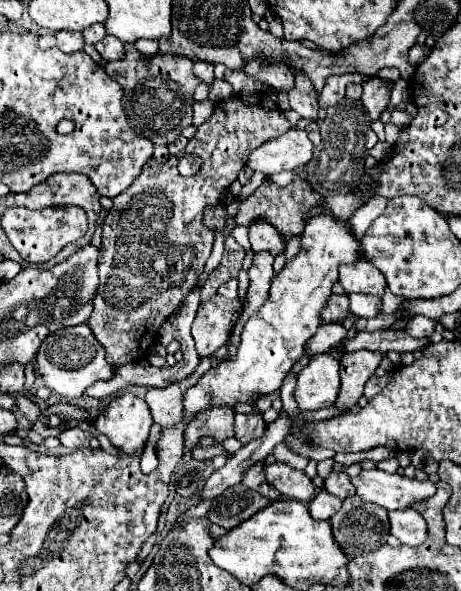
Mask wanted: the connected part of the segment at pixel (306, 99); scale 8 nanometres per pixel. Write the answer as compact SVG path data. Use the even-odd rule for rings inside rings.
M296 73L294 87L288 93L290 107L306 119L318 119L318 93L304 73Z

